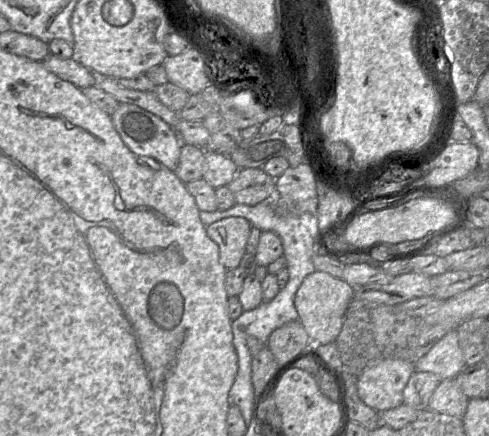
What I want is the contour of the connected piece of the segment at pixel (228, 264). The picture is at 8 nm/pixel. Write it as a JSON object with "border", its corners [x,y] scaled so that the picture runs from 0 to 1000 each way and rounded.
{"border":[[[472,495],[421,521],[423,539],[448,564],[450,603],[466,619],[489,610],[503,580],[515,514],[497,498]]]}

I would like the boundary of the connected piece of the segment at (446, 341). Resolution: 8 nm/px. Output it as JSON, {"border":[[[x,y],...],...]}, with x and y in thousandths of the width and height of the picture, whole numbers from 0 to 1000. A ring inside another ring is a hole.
{"border":[[[933,755],[918,759],[859,823],[849,851],[883,853],[902,872],[930,867],[951,842]]]}

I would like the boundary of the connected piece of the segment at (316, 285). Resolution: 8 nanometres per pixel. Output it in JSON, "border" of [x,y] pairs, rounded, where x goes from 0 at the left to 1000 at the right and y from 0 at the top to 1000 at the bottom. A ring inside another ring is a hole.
{"border":[[[646,619],[622,638],[603,674],[601,700],[638,787],[661,791],[687,782],[710,706],[722,686],[724,658],[669,624]]]}

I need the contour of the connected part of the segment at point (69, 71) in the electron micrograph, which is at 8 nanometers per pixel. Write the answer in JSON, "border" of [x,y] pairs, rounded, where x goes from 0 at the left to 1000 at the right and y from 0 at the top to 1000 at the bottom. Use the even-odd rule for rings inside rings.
{"border":[[[102,122],[86,144],[123,181],[139,186],[164,204],[196,197],[198,174],[153,131],[123,135]]]}

